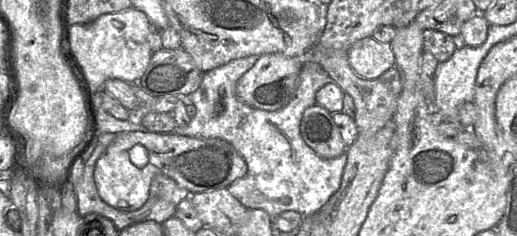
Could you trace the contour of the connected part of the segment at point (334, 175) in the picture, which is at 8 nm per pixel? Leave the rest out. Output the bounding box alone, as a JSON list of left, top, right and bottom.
[173,58,347,219]

